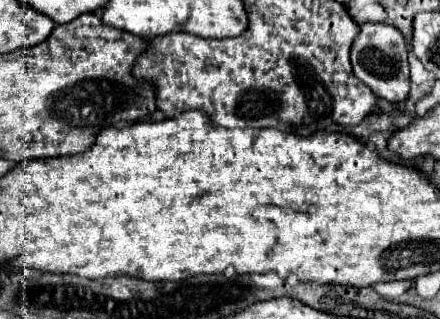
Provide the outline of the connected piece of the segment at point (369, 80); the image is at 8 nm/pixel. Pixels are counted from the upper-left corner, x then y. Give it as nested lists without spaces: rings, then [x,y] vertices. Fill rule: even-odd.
[[[383,22],[377,24],[363,24],[359,36],[353,42],[351,48],[351,64],[353,74],[367,84],[379,98],[389,102],[403,102],[409,94],[409,62],[407,62],[409,50],[403,34]]]

